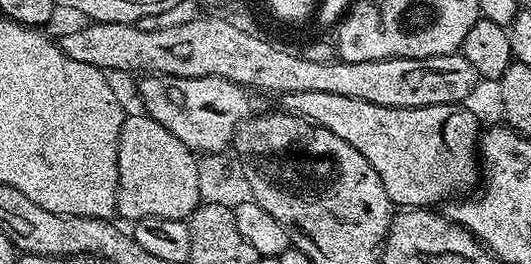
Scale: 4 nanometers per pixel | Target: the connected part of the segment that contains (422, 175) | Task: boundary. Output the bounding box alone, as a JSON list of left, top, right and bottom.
[283,92,482,208]

